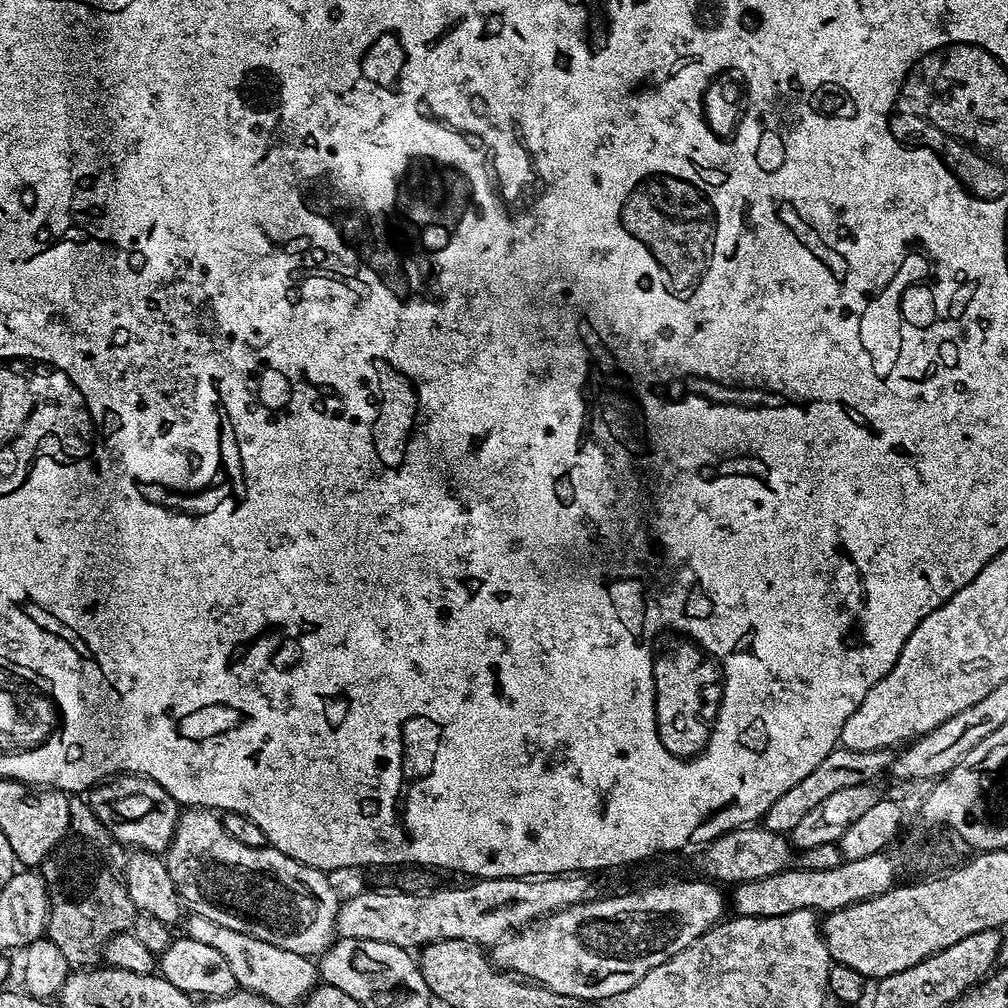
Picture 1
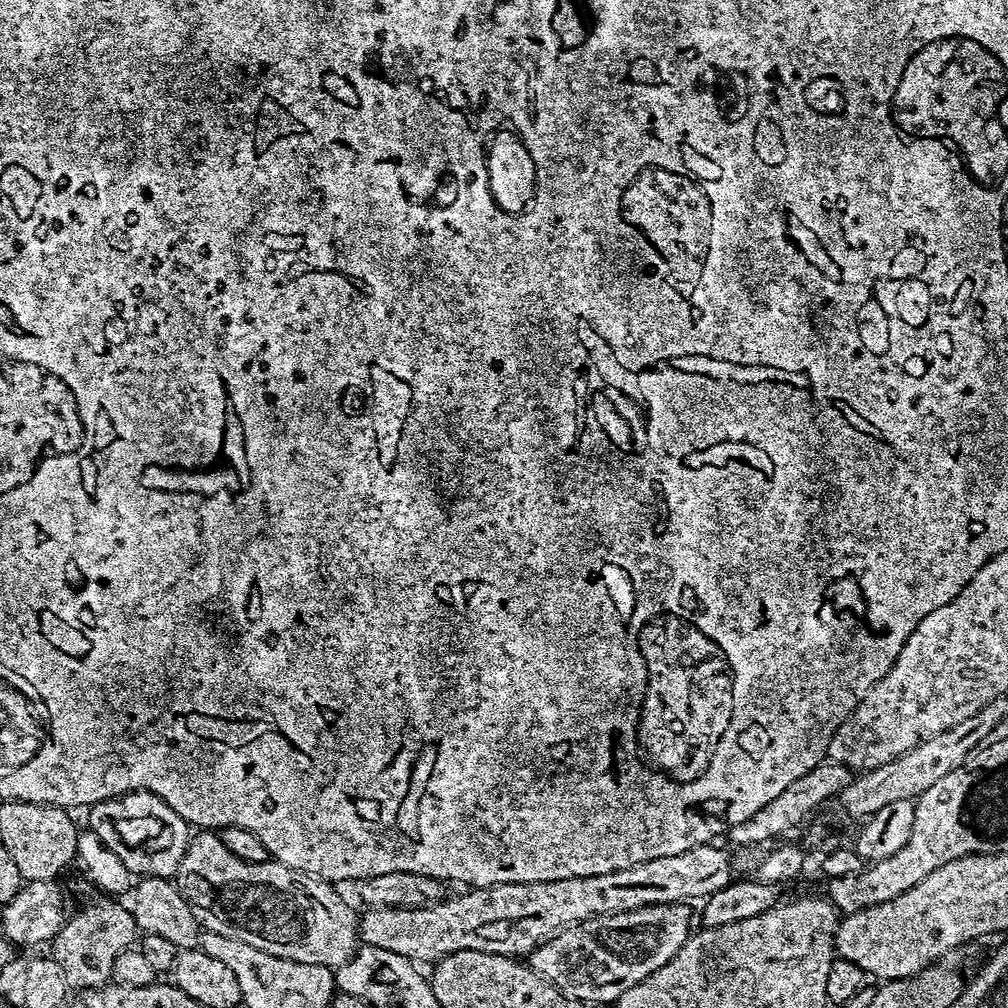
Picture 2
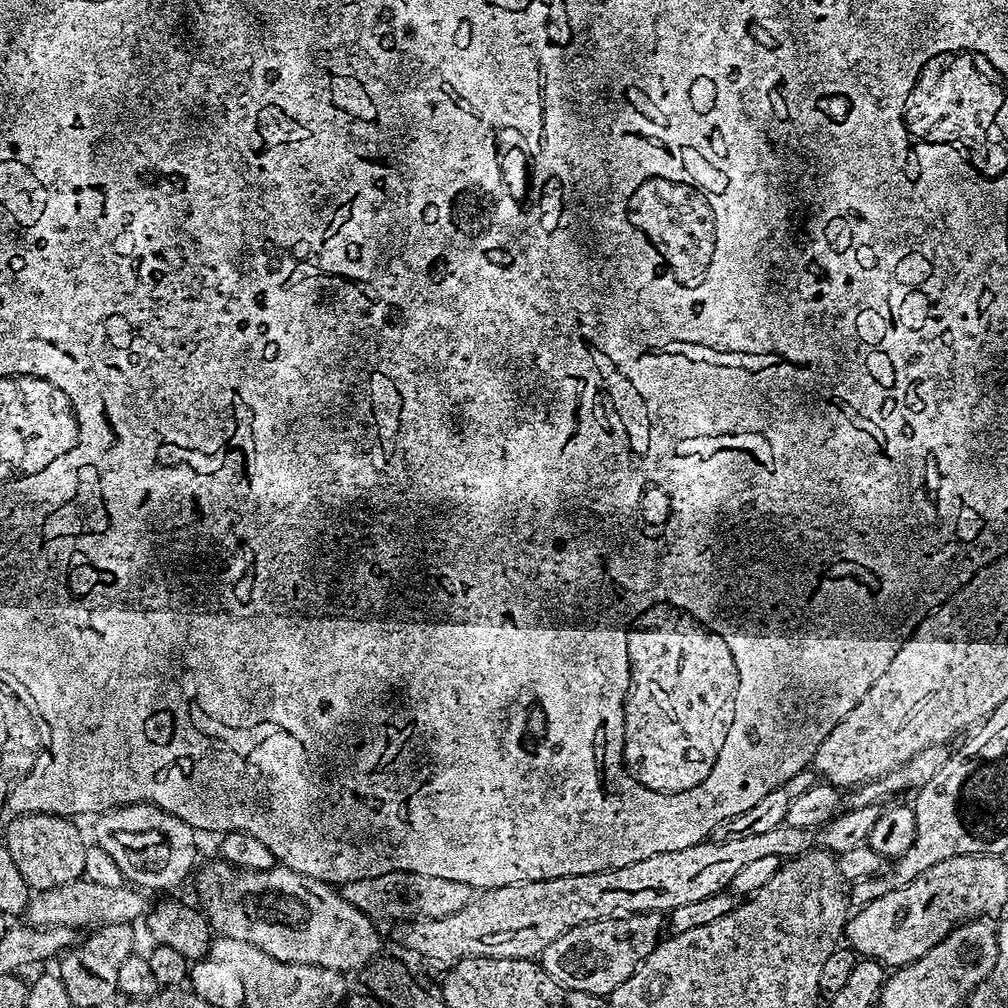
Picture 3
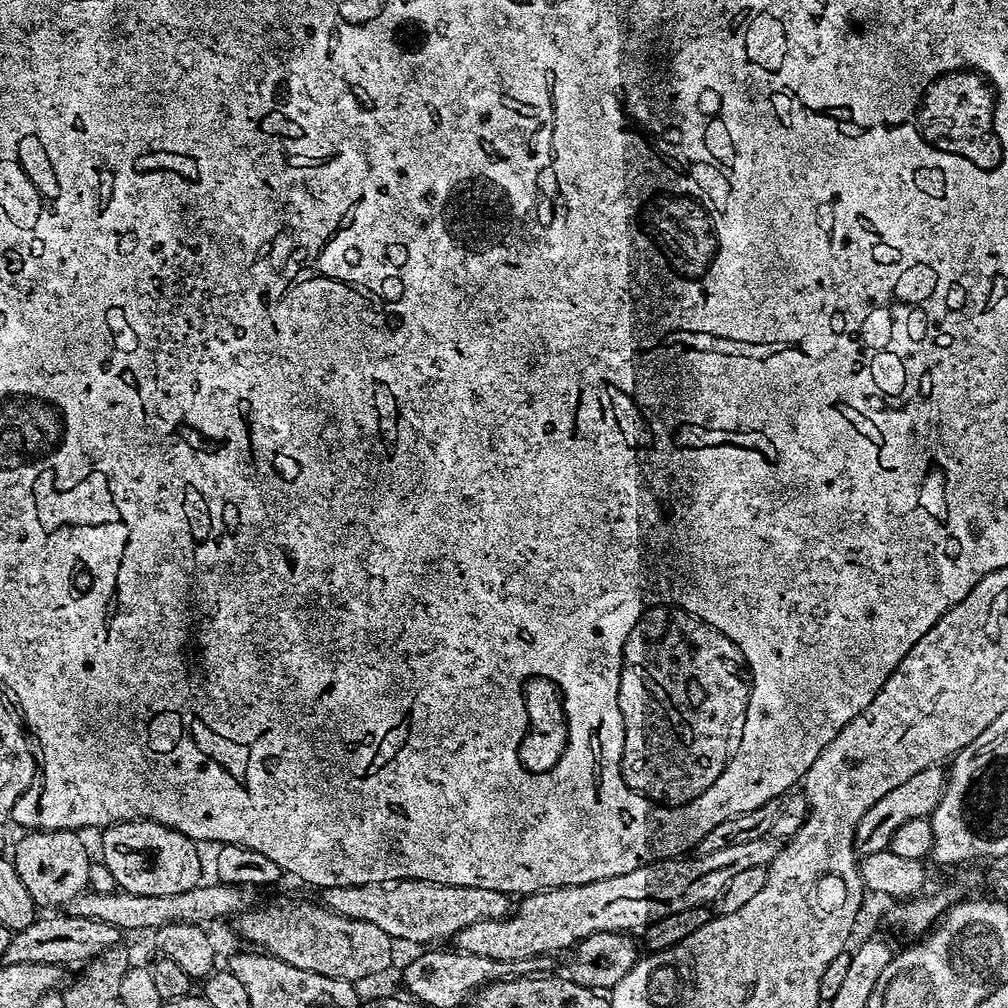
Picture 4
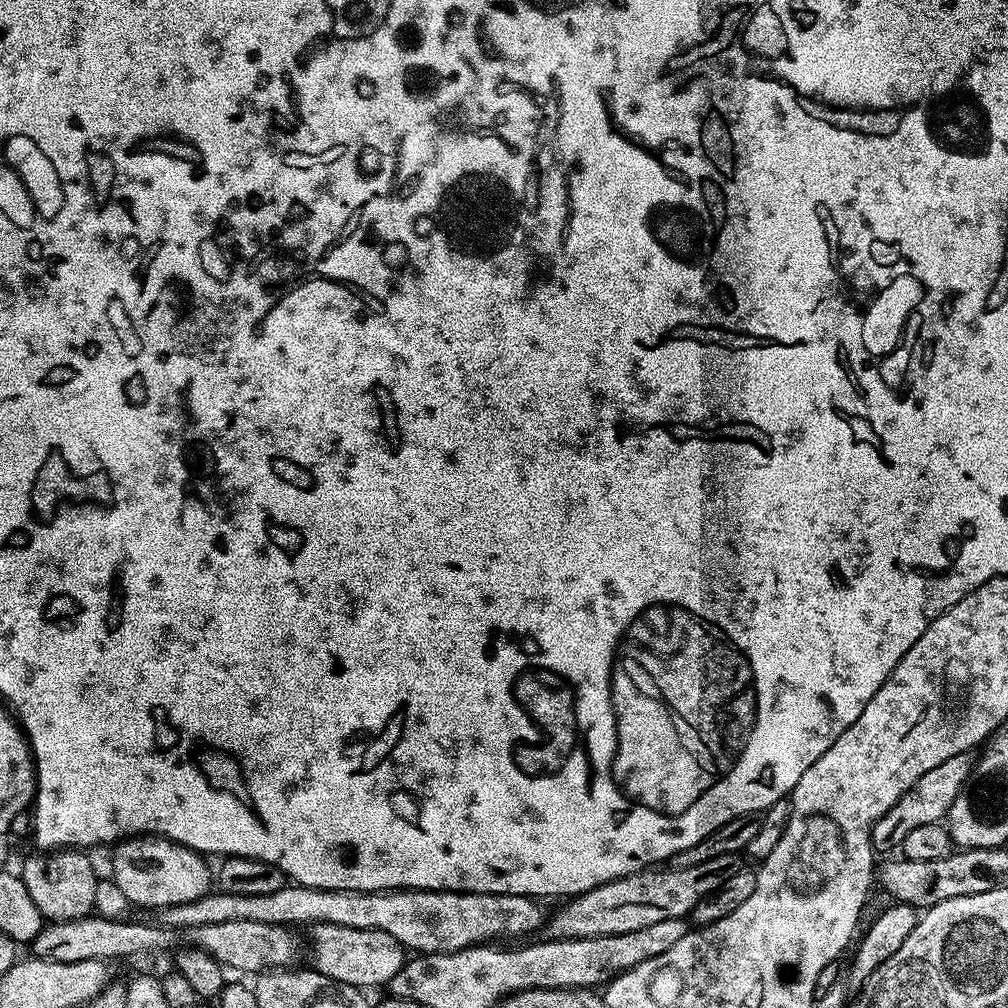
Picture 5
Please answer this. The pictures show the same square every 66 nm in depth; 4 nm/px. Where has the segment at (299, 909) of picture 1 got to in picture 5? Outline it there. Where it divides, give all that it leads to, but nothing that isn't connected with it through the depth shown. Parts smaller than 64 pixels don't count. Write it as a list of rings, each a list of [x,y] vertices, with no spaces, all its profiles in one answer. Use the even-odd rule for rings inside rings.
[[[315,924],[312,929],[312,961],[311,967],[326,978],[334,978],[338,982],[346,982],[350,986],[361,990],[386,986],[402,970],[406,959],[406,949],[398,942],[398,938],[386,934],[382,930],[358,930],[350,926],[336,926],[334,924]]]

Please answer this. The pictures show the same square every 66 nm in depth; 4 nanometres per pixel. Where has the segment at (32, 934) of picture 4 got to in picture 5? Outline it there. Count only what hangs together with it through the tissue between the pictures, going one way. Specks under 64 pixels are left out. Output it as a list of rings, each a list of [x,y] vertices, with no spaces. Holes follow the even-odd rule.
[[[93,914],[77,920],[57,920],[45,923],[43,930],[31,941],[35,955],[42,960],[54,962],[86,962],[106,960],[117,962],[123,956],[140,956],[143,952],[164,952],[178,936],[177,929],[159,922],[153,924],[131,924],[128,918],[108,920]]]

